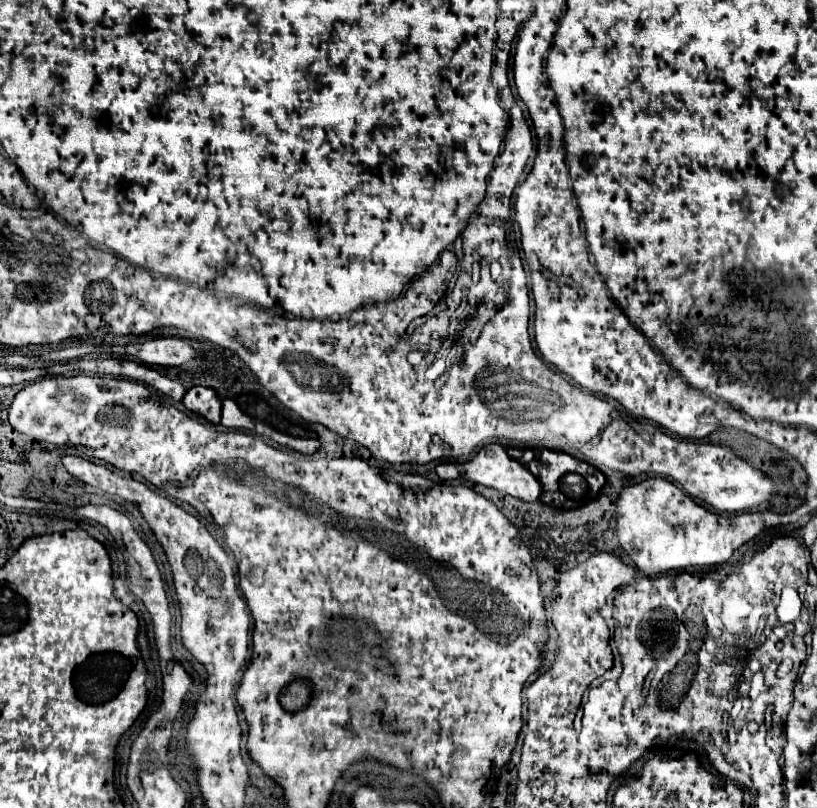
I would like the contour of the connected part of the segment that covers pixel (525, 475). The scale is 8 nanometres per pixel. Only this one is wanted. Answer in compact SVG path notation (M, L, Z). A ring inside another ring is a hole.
M498 443L484 445L472 459L468 459L464 463L440 463L440 465L436 465L436 473L440 479L458 479L458 475L460 475L460 477L466 477L474 483L482 483L486 487L504 491L504 493L508 493L516 499L522 499L522 501L536 501L542 491L538 479L526 467L522 467L518 461L510 459L508 453L504 451L504 447Z

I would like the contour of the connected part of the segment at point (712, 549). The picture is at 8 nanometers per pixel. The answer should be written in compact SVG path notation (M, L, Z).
M648 477L626 487L616 501L616 533L620 547L644 575L658 575L692 565L710 567L726 563L740 545L760 531L764 529L760 529L758 511L738 515L712 513L662 477Z

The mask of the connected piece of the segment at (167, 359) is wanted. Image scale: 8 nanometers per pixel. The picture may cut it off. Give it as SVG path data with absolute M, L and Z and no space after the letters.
M164 337L164 339L154 339L146 341L140 347L140 361L148 365L160 365L160 367L176 367L182 365L190 359L194 359L194 349L176 337Z

